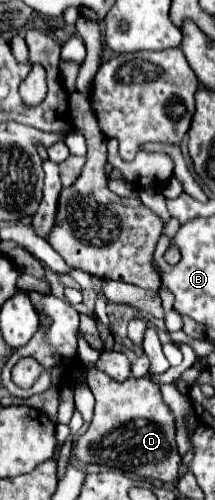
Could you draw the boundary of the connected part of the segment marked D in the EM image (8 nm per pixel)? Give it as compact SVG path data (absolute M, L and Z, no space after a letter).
M90 368L88 370L88 386L96 398L96 410L92 424L84 436L78 440L78 454L82 454L84 462L104 464L142 476L164 482L174 482L178 478L180 454L176 450L176 428L174 416L162 400L160 388L152 382L150 376L134 378L130 376L124 382L116 382L108 378L104 372Z

